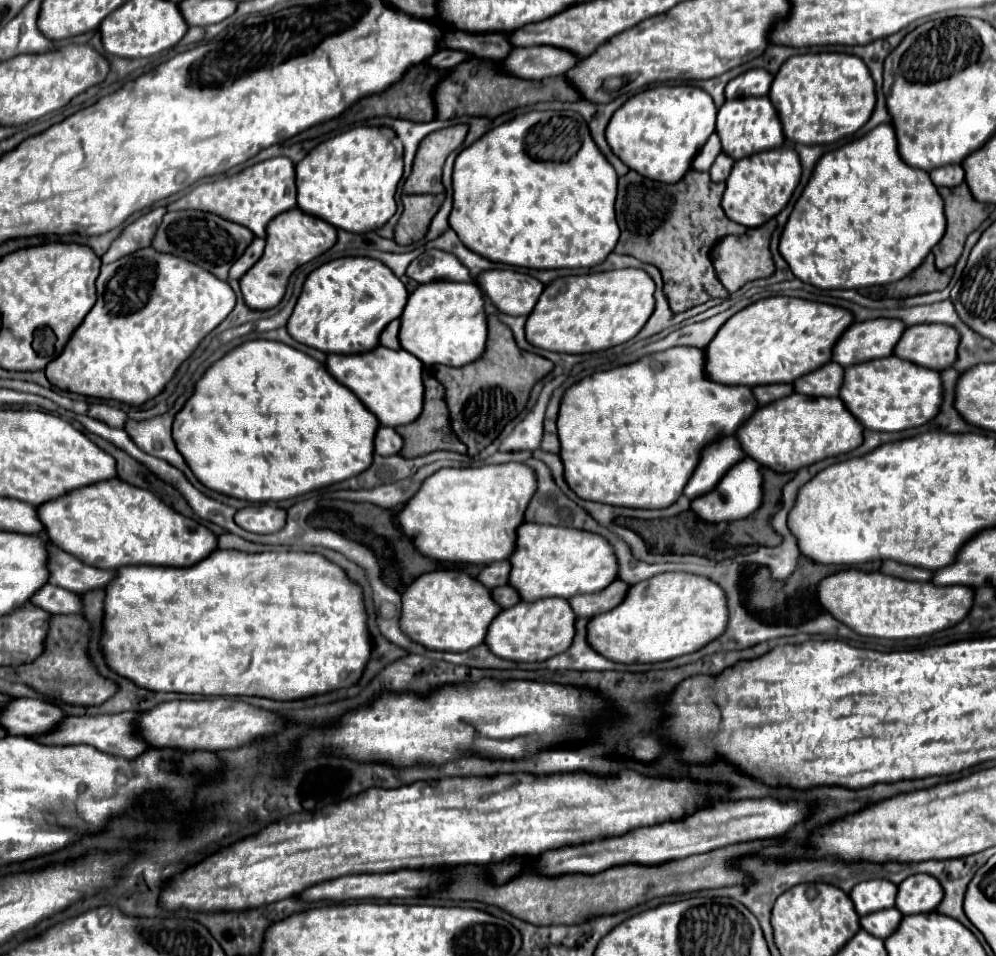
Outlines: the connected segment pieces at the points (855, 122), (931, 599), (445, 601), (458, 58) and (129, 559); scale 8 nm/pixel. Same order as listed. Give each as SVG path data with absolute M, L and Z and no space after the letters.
M819 52L791 56L769 90L769 98L781 118L783 132L799 144L831 144L855 134L875 108L875 82L859 56Z
M853 568L823 578L817 586L817 596L821 600L821 606L853 632L861 636L891 640L919 638L941 628L955 626L965 618L973 604L973 590L967 586L933 586L931 582L907 582L881 572L861 572Z
M433 570L427 574L421 574L411 582L411 586L401 596L401 618L399 626L407 638L413 642L419 642L421 646L427 646L427 650L439 650L439 652L467 652L483 642L487 626L497 616L501 608L493 602L489 590L479 584L475 578L467 576L461 570Z
M439 50L437 54L433 54L429 58L429 64L435 68L455 68L459 62L469 60L471 54L463 54L463 52L455 52L455 50Z
M119 478L71 490L71 494L55 498L55 502L43 502L43 506L37 508L39 520L55 546L101 570L117 570L129 564L185 568L207 558L217 544L217 536L211 530L177 514L153 492L131 486Z

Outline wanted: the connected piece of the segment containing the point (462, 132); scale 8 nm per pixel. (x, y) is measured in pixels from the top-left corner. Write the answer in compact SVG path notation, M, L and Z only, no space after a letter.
M467 124L449 126L437 132L431 132L421 144L415 154L413 172L405 180L403 192L405 194L439 194L443 192L441 184L441 168L447 156L459 148L469 132Z

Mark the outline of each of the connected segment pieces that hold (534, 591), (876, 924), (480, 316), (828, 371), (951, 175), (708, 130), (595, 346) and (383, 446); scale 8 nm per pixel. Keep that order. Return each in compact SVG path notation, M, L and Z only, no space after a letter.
M523 522L517 528L515 552L509 556L509 562L509 586L519 592L523 602L555 596L569 600L577 594L599 592L617 576L617 560L605 538L575 528L559 528L533 522Z
M887 908L887 910L879 910L875 914L863 916L861 928L867 930L869 934L873 934L873 936L885 940L887 936L891 936L897 930L901 918L903 918L903 914L899 914L897 908Z
M437 280L419 284L401 314L401 348L417 356L425 366L465 366L477 360L487 340L485 302L475 284Z
M827 362L825 366L797 378L793 382L795 392L803 396L837 396L843 382L843 368L835 362Z
M959 164L955 166L941 166L939 170L931 172L931 180L935 182L935 186L959 186L963 182L963 168Z
M657 86L631 96L611 118L607 142L615 156L645 178L675 184L691 168L695 154L715 132L717 108L697 86Z
M623 268L581 276L563 276L545 286L535 310L527 316L527 342L565 354L607 350L631 340L649 320L655 308L655 284L645 270Z
M379 426L375 434L375 454L397 454L403 446L401 436L387 426Z

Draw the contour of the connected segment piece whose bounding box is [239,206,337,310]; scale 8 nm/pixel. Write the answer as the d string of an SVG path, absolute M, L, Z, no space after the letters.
M291 208L275 216L267 226L267 246L261 260L239 280L243 298L253 310L269 310L277 306L285 294L287 280L301 264L321 256L337 242L337 228L321 218L307 216L301 208Z

